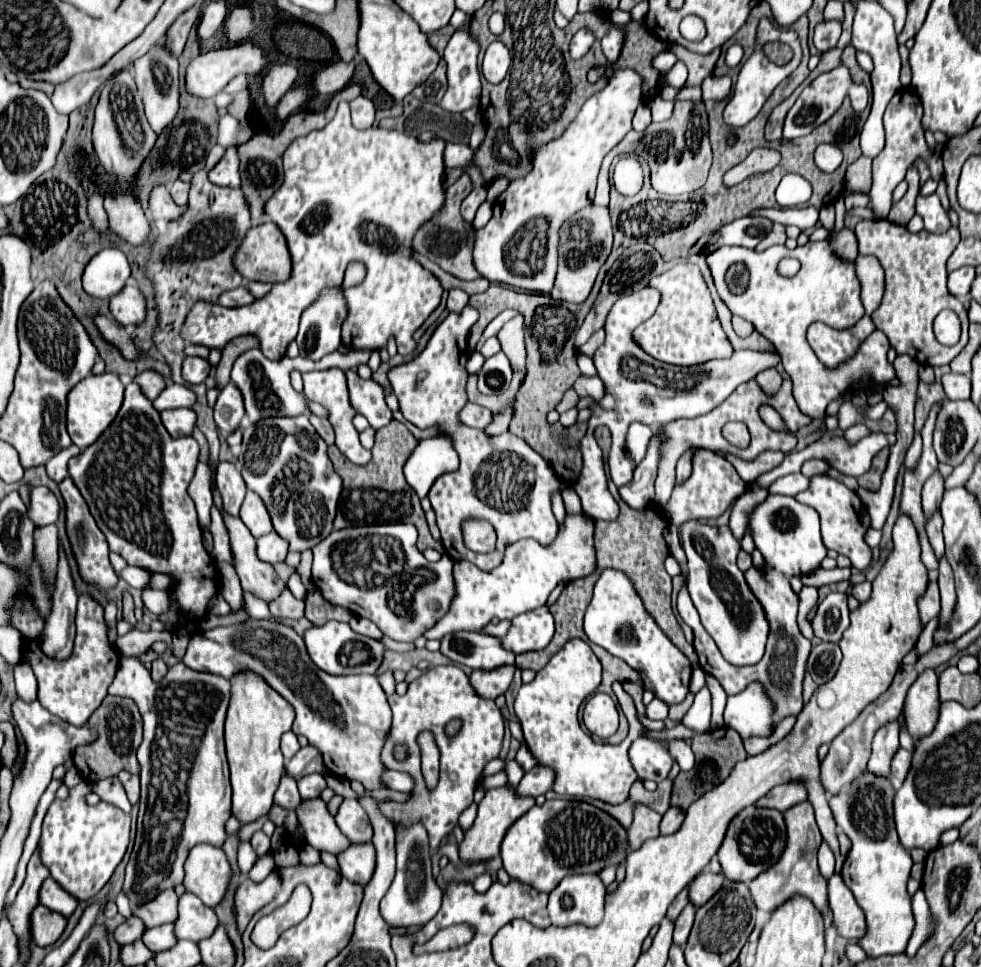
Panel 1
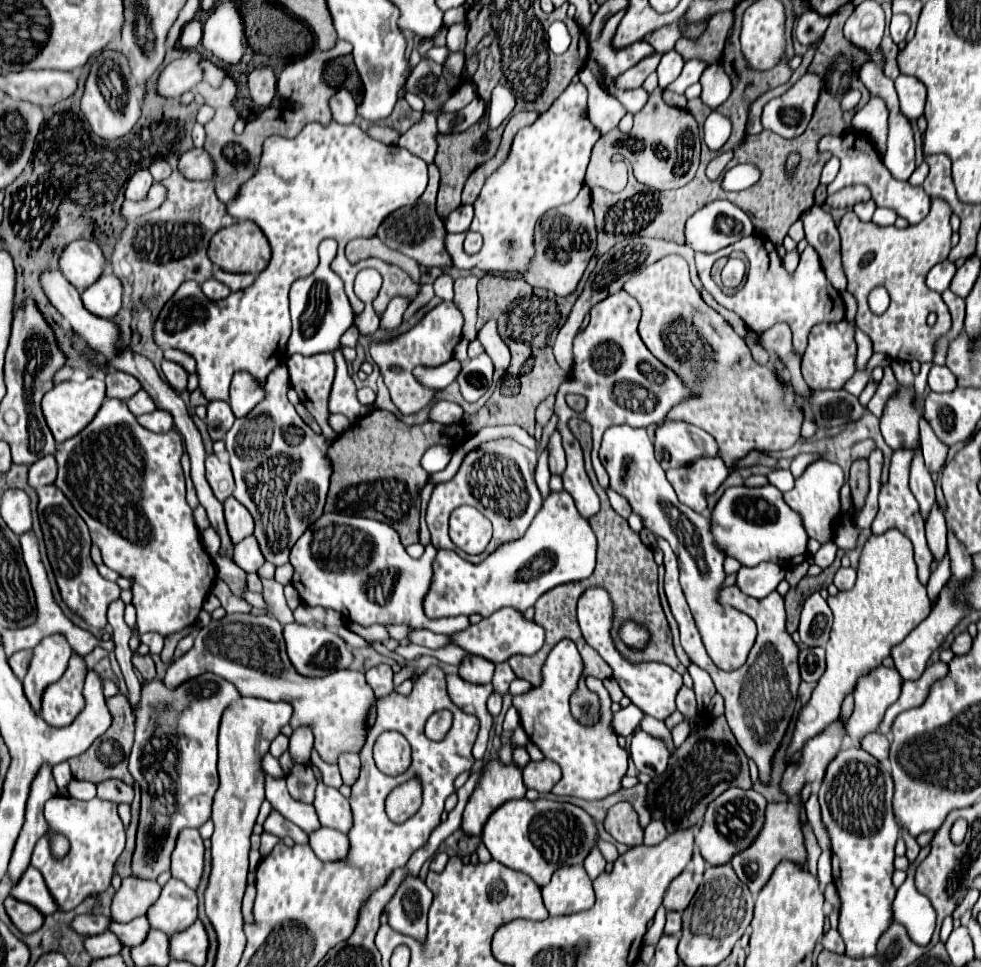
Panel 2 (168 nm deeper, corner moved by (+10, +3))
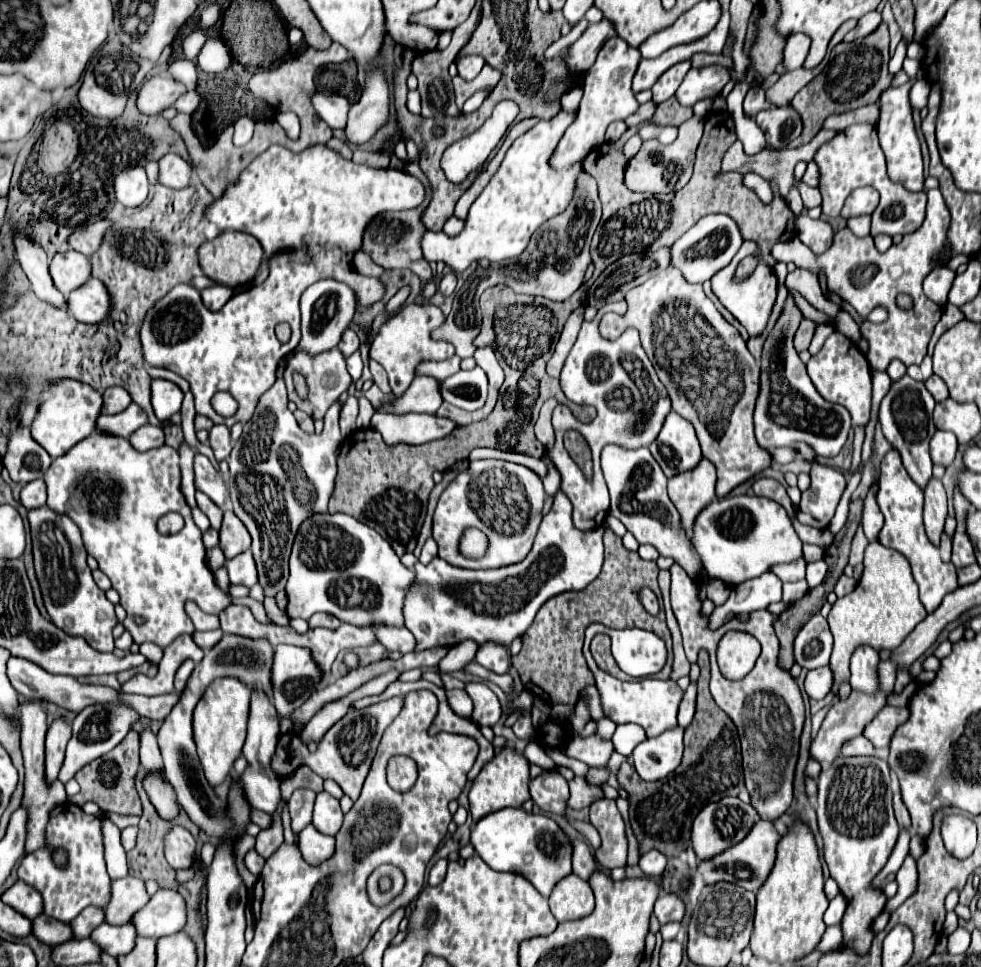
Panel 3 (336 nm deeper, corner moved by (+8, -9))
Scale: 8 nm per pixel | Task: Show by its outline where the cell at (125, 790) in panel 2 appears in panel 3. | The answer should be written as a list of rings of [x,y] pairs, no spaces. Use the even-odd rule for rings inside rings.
[[[100,811],[100,815],[108,817],[114,825],[118,825],[118,829],[124,829],[128,825],[138,825],[138,817],[136,815],[120,815],[120,813],[110,813],[110,811]]]

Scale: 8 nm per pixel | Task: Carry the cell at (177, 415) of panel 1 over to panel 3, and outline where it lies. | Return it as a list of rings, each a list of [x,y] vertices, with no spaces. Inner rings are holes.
[[[144,425],[142,429],[136,429],[130,435],[130,443],[138,451],[148,451],[148,449],[154,449],[154,447],[162,447],[164,445],[164,431],[162,431],[162,427]]]

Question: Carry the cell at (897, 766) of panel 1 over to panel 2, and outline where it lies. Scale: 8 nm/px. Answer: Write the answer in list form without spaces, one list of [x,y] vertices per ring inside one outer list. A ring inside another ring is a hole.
[[[868,733],[864,739],[860,741],[866,741],[864,743],[864,749],[868,753],[872,753],[878,761],[884,761],[888,759],[888,749],[890,749],[890,741],[882,735],[882,733]]]

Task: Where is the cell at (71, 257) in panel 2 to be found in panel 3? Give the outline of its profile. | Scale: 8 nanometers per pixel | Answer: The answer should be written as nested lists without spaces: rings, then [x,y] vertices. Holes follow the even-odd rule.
[[[78,251],[56,253],[50,261],[50,275],[58,291],[68,295],[92,277],[90,259]]]

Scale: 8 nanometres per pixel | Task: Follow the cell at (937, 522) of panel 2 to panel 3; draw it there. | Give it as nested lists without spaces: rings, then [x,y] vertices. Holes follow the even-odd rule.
[[[930,479],[930,485],[924,493],[924,525],[926,535],[934,545],[940,545],[946,513],[946,491],[942,487],[942,481]]]

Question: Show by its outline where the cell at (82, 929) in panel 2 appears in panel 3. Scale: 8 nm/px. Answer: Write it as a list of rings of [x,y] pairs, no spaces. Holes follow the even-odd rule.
[[[46,915],[36,917],[36,919],[32,921],[32,925],[34,925],[34,935],[36,935],[40,941],[52,945],[52,947],[74,939],[72,927],[70,927],[68,923],[54,921],[52,917],[46,917]]]

